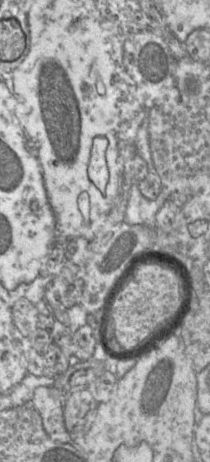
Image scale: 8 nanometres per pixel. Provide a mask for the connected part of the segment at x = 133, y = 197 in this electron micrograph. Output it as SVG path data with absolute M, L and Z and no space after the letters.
M134 183L130 190L125 221L130 225L155 228L156 215L168 199L169 194L162 190L155 200L149 200L141 193L138 183Z

